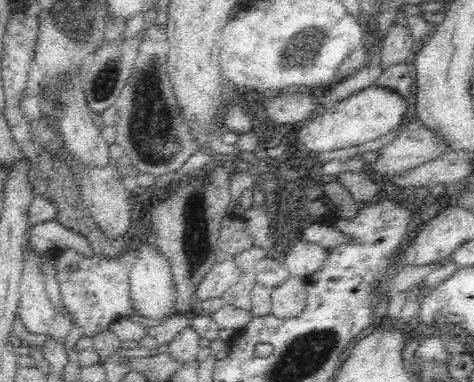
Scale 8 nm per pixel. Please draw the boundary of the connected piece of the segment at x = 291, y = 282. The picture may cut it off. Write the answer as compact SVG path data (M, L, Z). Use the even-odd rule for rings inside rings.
M289 275L282 284L270 289L270 296L270 313L277 316L278 320L290 319L291 316L300 314L306 306L306 281Z

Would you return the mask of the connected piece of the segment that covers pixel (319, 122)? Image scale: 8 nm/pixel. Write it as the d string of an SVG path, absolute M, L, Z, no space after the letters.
M378 86L368 87L326 107L323 113L300 128L295 138L306 151L312 153L352 148L394 131L404 112L406 102L396 91Z

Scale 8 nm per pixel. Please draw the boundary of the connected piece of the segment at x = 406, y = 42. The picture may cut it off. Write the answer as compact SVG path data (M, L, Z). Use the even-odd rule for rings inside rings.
M393 24L380 44L380 67L382 71L393 64L409 61L414 54L414 40L406 26Z

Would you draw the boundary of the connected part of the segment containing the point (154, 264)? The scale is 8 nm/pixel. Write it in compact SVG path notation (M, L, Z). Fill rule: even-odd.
M150 240L147 243L140 244L136 264L132 266L129 273L130 283L130 301L136 309L136 314L141 315L152 321L163 321L168 318L173 311L174 304L174 283L172 283L171 265L168 260L159 254L153 247Z

